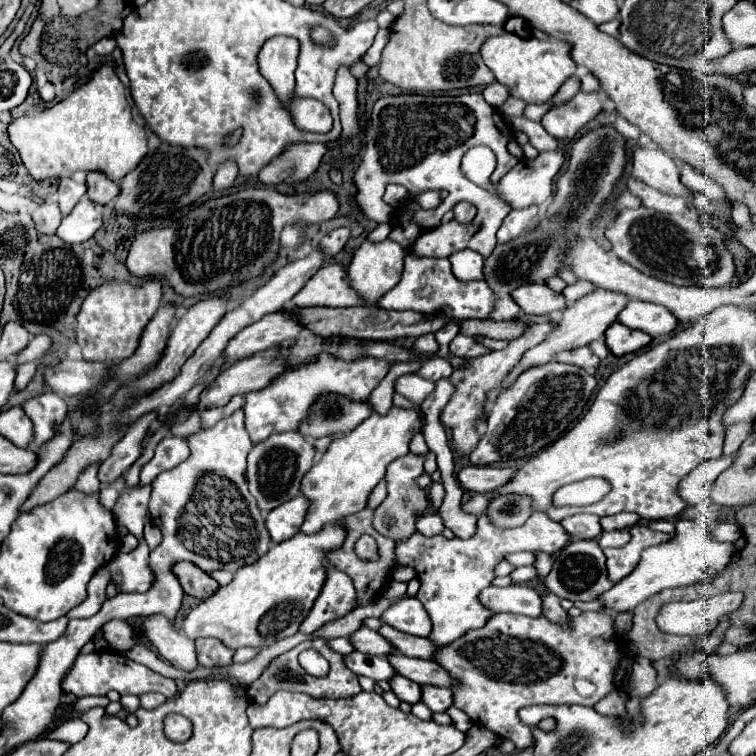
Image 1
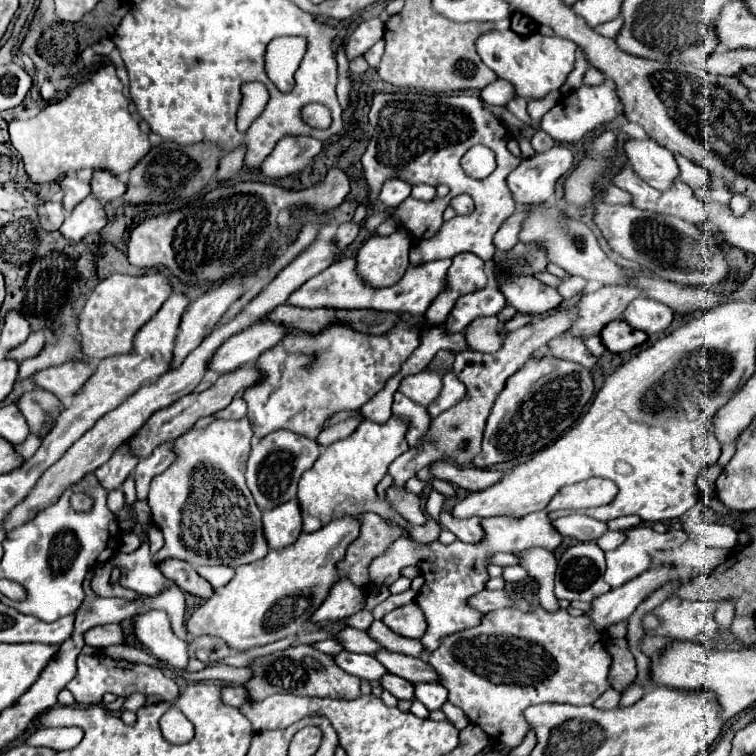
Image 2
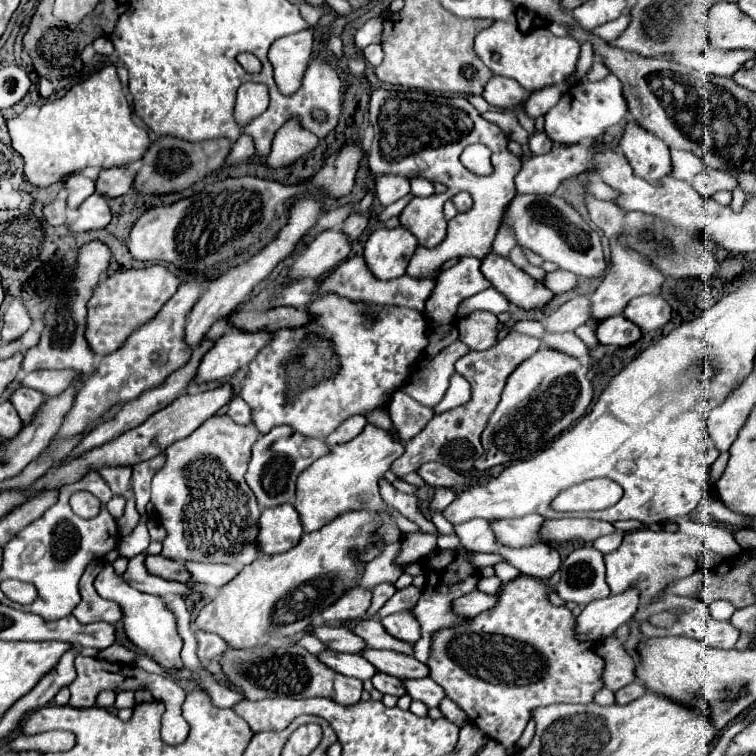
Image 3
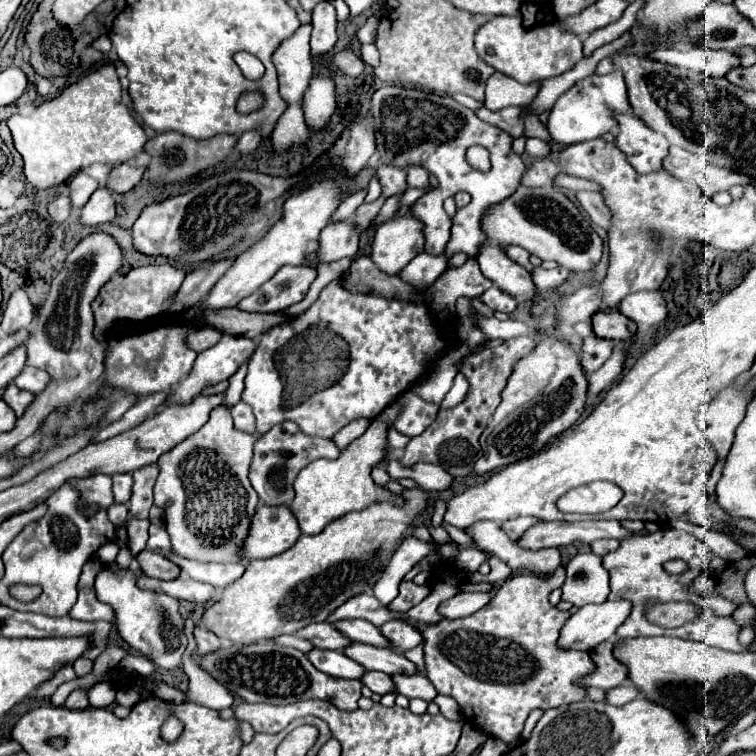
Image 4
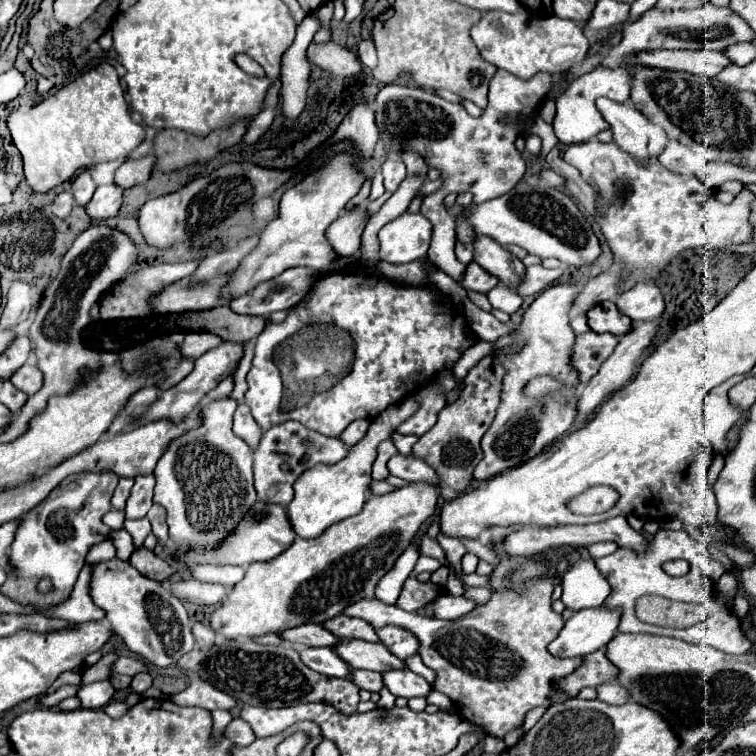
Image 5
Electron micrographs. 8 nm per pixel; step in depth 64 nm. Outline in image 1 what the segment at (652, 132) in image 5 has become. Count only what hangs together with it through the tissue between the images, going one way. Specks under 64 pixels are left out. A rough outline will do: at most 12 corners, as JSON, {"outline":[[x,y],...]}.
{"outline":[[660,148],[632,150],[632,174],[664,194],[690,194]]}

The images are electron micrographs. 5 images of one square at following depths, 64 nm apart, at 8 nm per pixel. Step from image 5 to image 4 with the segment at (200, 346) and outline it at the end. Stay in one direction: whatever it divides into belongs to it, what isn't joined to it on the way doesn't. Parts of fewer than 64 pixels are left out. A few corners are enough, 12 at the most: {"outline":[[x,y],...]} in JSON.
{"outline":[[216,328],[188,332],[186,342],[194,352],[212,348],[220,340]]}

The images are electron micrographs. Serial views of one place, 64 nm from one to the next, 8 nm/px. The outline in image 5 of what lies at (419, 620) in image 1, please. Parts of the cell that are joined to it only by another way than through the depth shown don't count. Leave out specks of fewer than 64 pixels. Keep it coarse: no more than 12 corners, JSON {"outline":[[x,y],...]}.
{"outline":[[384,626],[380,642],[400,660],[418,650],[418,640],[404,628]]}

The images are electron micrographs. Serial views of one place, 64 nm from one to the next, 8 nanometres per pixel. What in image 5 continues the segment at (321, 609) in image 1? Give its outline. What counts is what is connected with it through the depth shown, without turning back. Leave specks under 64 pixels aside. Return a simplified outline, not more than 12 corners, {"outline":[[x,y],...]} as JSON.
{"outline":[[554,582],[492,594],[456,620],[376,598],[344,614],[400,626],[460,716],[502,738],[568,700],[550,656]]}

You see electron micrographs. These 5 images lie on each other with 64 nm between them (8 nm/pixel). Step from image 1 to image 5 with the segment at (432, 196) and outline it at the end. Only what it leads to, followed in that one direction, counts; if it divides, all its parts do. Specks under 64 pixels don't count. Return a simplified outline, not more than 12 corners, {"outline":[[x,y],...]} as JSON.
{"outline":[[402,152],[408,174],[428,170],[424,158],[416,152]]}

